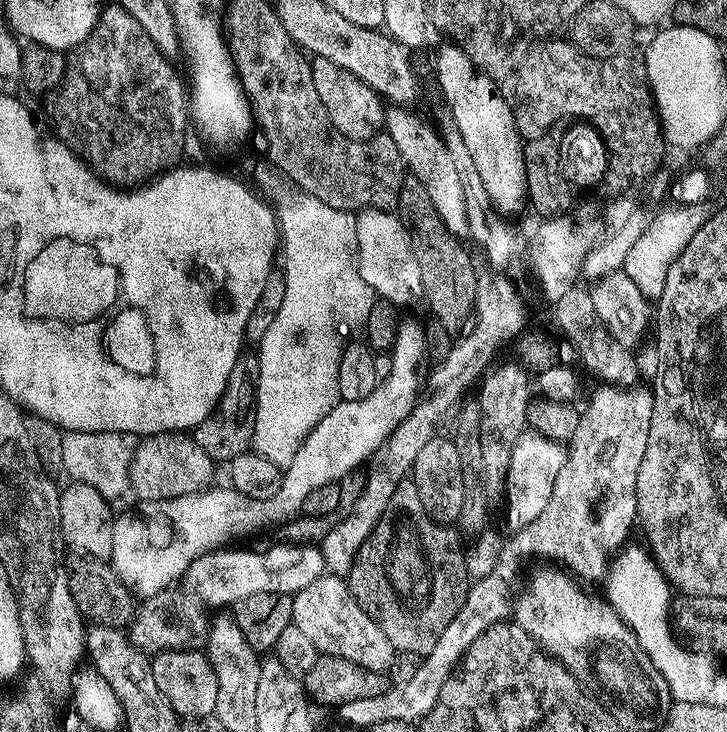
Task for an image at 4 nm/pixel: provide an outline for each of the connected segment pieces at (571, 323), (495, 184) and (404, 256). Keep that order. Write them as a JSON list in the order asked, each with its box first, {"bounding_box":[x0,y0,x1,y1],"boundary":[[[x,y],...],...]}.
[{"bounding_box":[554,286,636,381],"boundary":[[[575,286],[566,291],[554,304],[556,322],[568,335],[569,340],[576,346],[580,360],[600,380],[628,381],[636,374],[636,360],[632,352],[616,340],[617,334],[611,327],[600,320],[594,308],[594,298],[587,287]]]},{"bounding_box":[436,44,528,214],"boundary":[[[452,44],[446,45],[437,54],[436,74],[446,96],[445,103],[462,132],[467,149],[473,155],[474,165],[486,186],[492,207],[501,214],[516,212],[520,207],[525,207],[528,187],[524,173],[522,137],[497,81],[480,72],[463,47],[455,48]]]},{"bounding_box":[356,206,420,306],"boundary":[[[365,206],[356,212],[358,230],[358,270],[366,278],[377,297],[388,299],[392,304],[403,306],[412,296],[420,276],[416,253],[412,246],[410,229],[396,212]]]}]

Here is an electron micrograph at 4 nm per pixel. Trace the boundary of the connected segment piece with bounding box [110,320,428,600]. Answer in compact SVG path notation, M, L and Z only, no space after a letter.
M406 320L401 321L398 325L397 335L390 349L392 353L392 370L388 376L384 380L379 381L377 383L376 388L370 392L366 396L366 398L362 398L360 400L343 400L337 401L337 404L331 408L330 411L323 416L322 419L312 428L311 434L307 436L307 438L300 444L299 450L295 452L294 458L291 462L285 467L283 474L281 475L281 482L279 486L278 493L272 495L270 498L264 499L251 499L249 495L244 495L236 488L231 485L225 484L225 486L217 486L217 484L211 485L205 489L200 491L196 491L196 493L184 494L178 497L174 497L172 499L160 499L154 501L139 501L132 510L120 515L120 513L113 519L112 522L112 532L111 532L111 558L110 563L112 565L112 569L115 570L116 577L120 580L121 584L123 584L124 588L136 598L140 598L142 600L148 600L154 598L158 592L162 591L164 588L168 587L172 582L176 581L176 583L183 577L183 574L188 569L190 564L196 560L196 558L200 558L200 556L205 555L206 553L213 552L213 550L223 549L229 547L230 545L239 543L236 542L242 538L246 538L248 536L252 536L266 528L270 528L272 526L281 527L286 524L290 520L293 520L303 511L304 502L306 500L307 494L311 490L318 489L319 486L324 486L333 483L339 483L344 479L347 479L347 476L352 470L356 469L362 462L367 463L374 453L378 451L382 447L383 444L386 443L387 439L391 437L393 432L396 430L397 426L407 418L409 414L411 414L411 410L417 404L419 397L422 392L422 383L424 380L424 370L422 372L423 364L427 363L427 356L425 354L425 334L423 327L418 323L417 325L412 322L406 322Z

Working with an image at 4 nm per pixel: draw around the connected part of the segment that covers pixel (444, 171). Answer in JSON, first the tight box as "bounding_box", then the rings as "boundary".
{"bounding_box":[384,110,467,238],"boundary":[[[392,110],[384,113],[384,128],[386,135],[394,138],[394,146],[398,146],[398,154],[402,154],[405,169],[411,176],[418,178],[422,186],[426,186],[426,194],[430,194],[430,202],[434,202],[434,210],[438,210],[438,218],[442,218],[446,230],[450,230],[450,234],[457,238],[467,237],[466,202],[461,183],[458,182],[457,171],[437,129],[431,123],[428,125],[416,112]]]}

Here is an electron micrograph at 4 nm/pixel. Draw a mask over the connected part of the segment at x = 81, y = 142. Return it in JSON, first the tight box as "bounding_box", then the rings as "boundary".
{"bounding_box":[51,7,190,186],"boundary":[[[105,7],[87,38],[71,49],[64,65],[64,77],[51,97],[55,139],[61,140],[75,156],[79,156],[99,179],[113,186],[136,186],[151,181],[183,161],[180,159],[184,156],[188,124],[190,128],[186,84],[182,76],[180,81],[171,62],[160,53],[148,30],[125,8]]]}

